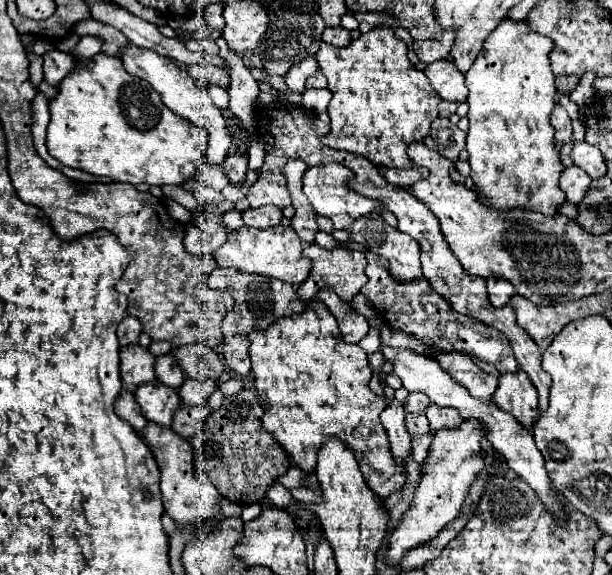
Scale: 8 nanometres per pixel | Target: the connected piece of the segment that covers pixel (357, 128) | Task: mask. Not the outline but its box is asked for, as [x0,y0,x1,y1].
[318,26,440,170]

